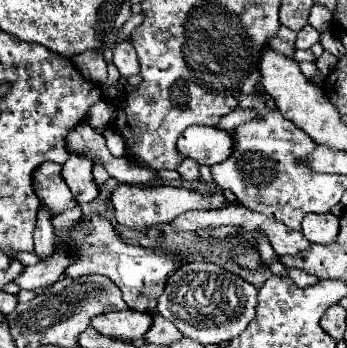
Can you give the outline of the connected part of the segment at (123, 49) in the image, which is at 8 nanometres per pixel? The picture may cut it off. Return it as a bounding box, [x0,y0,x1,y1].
[113,40,139,78]

